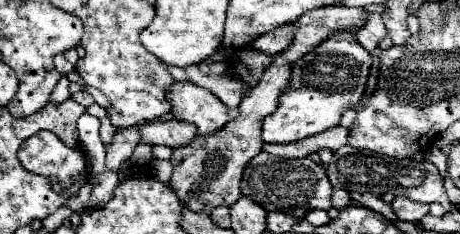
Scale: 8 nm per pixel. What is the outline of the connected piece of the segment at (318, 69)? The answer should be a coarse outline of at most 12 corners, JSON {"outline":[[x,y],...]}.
{"outline":[[352,31],[290,69],[262,141],[294,143],[358,105],[372,55]]}

